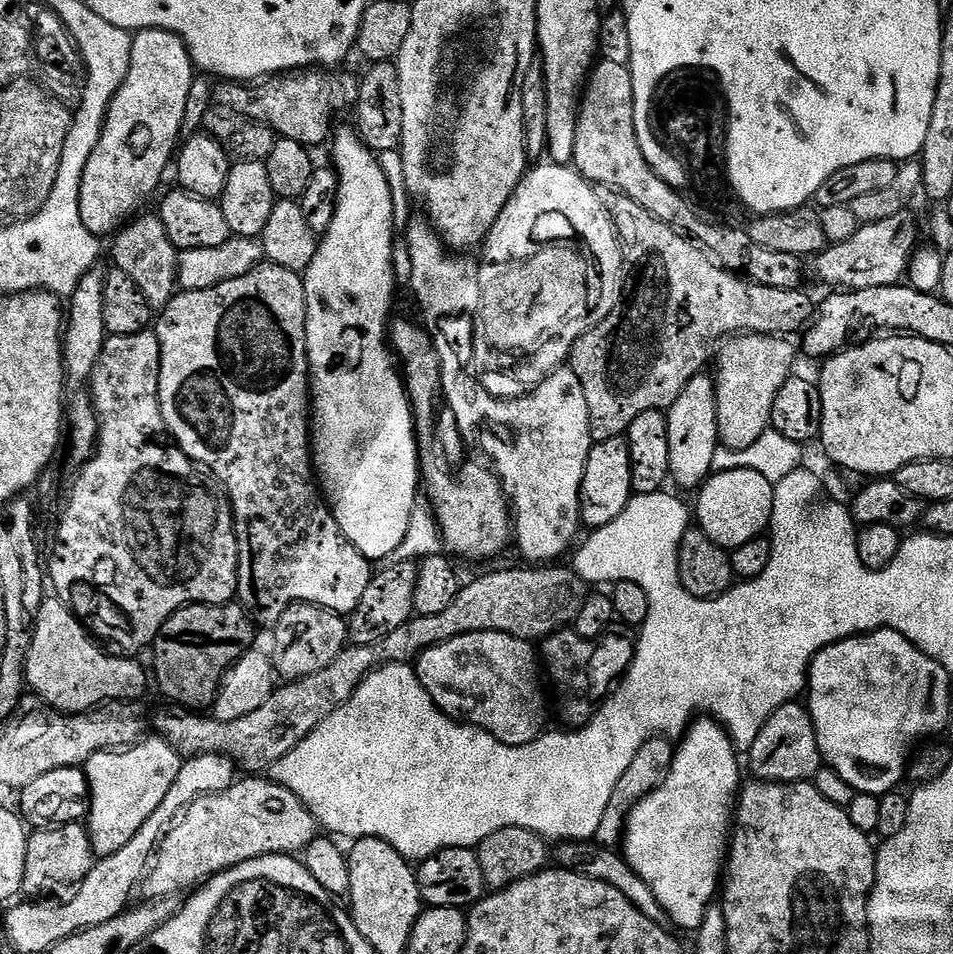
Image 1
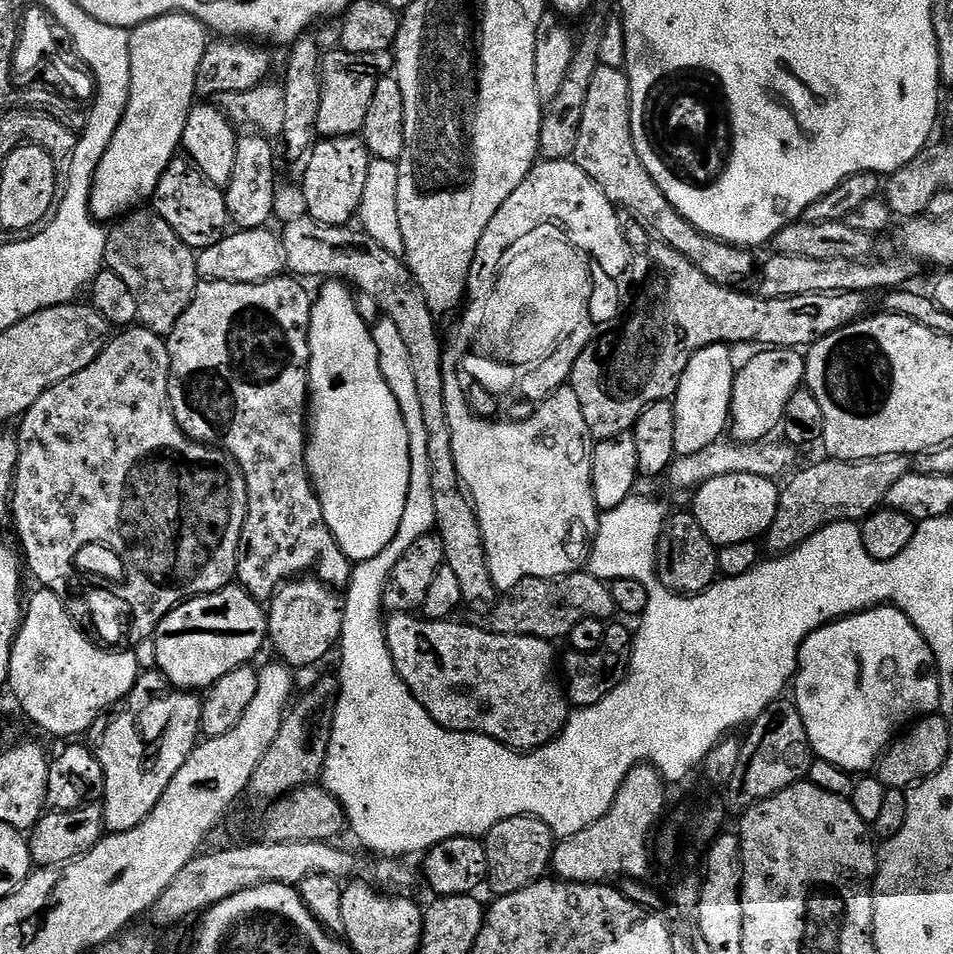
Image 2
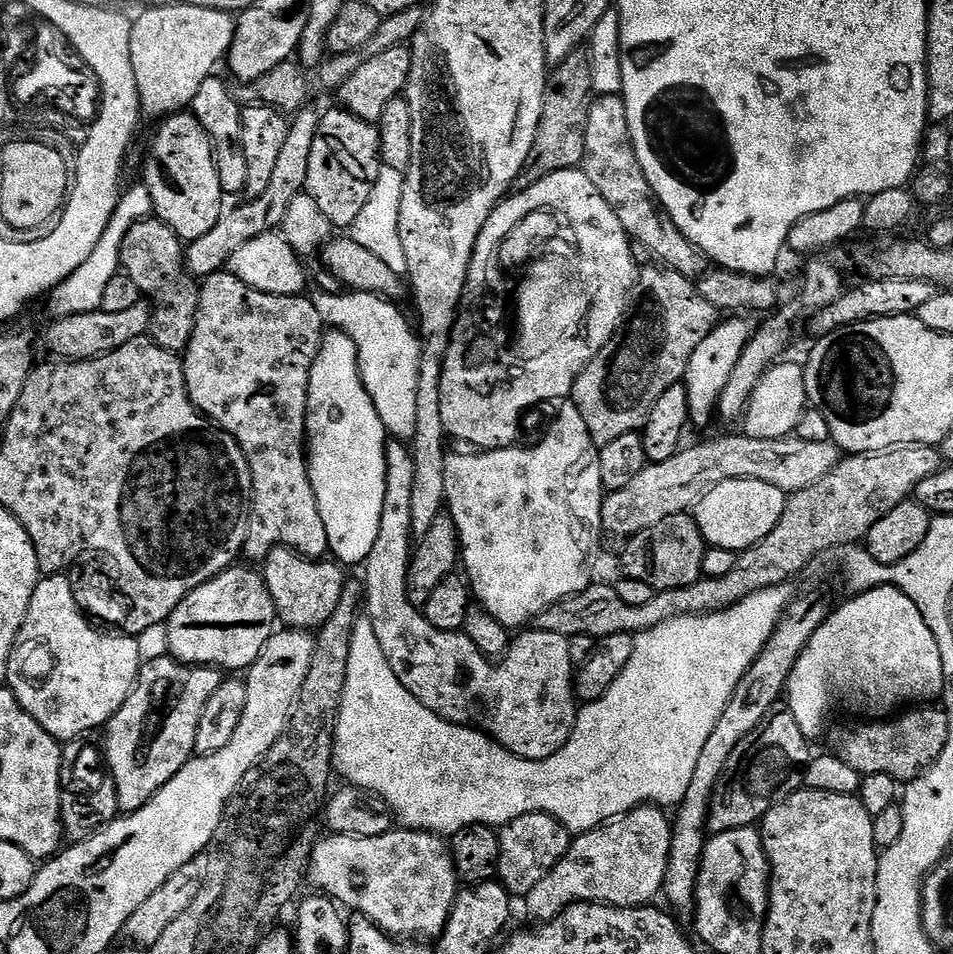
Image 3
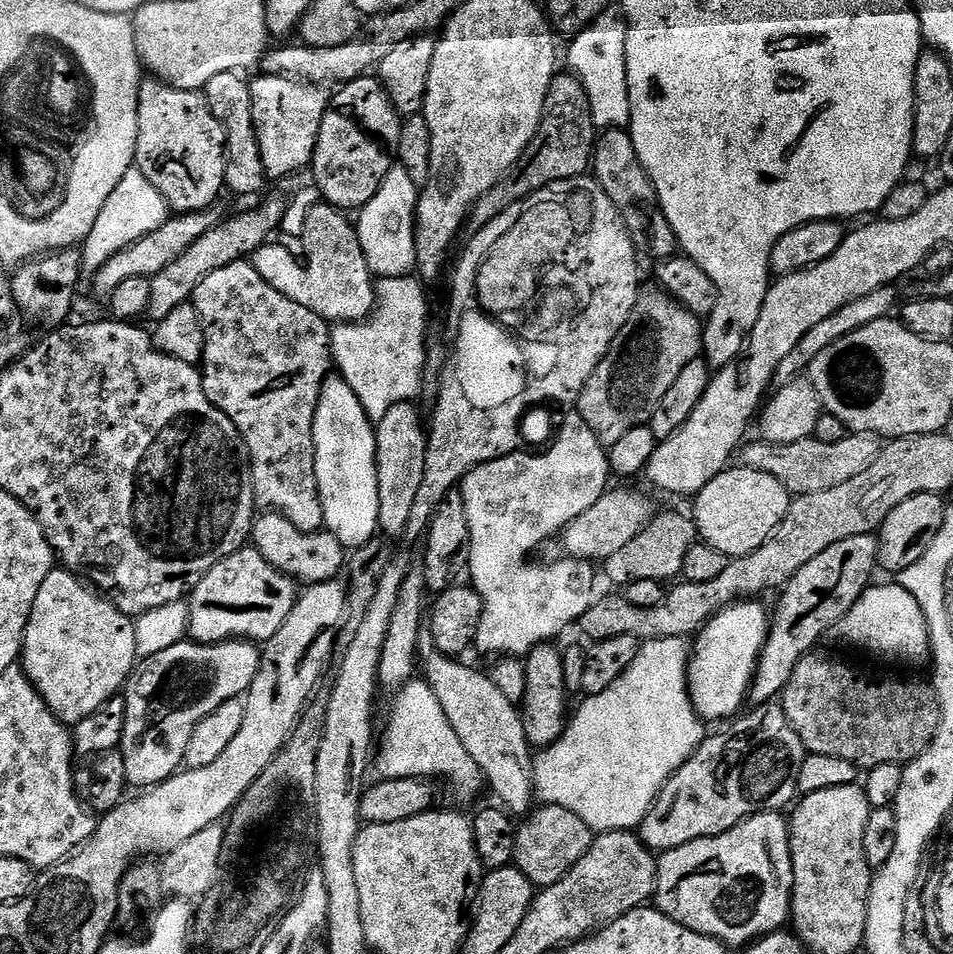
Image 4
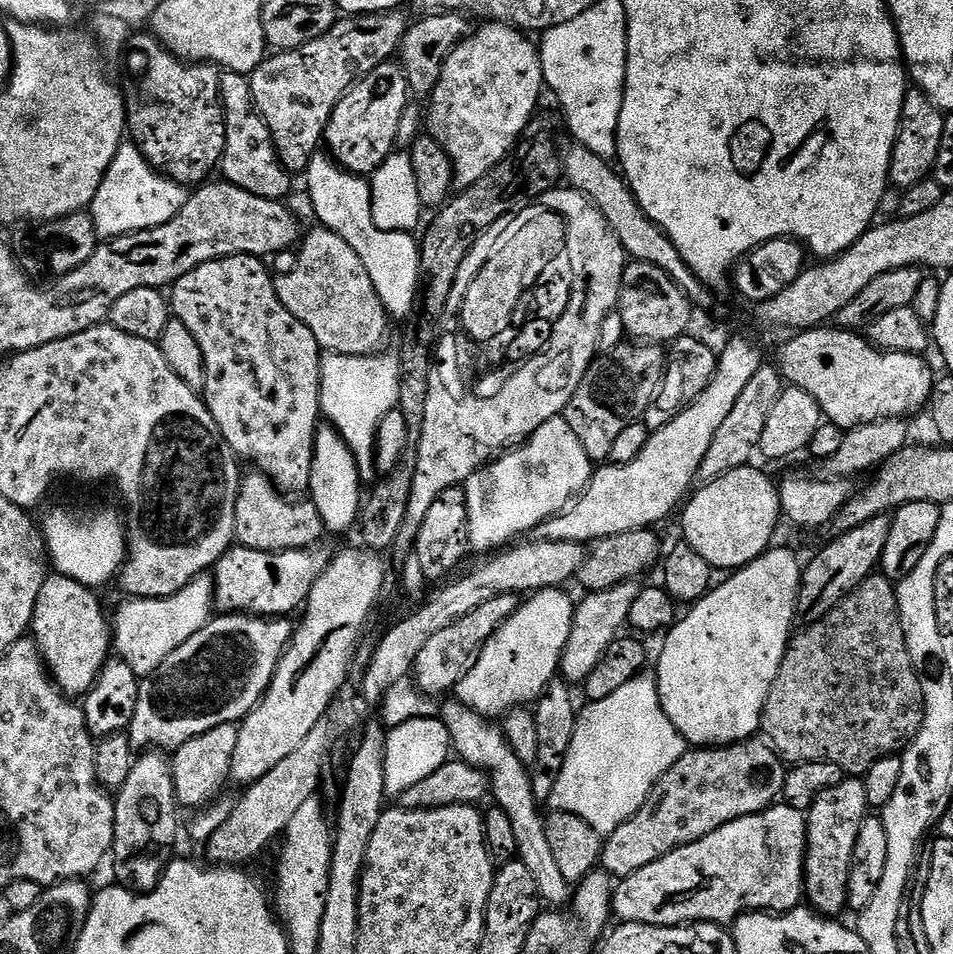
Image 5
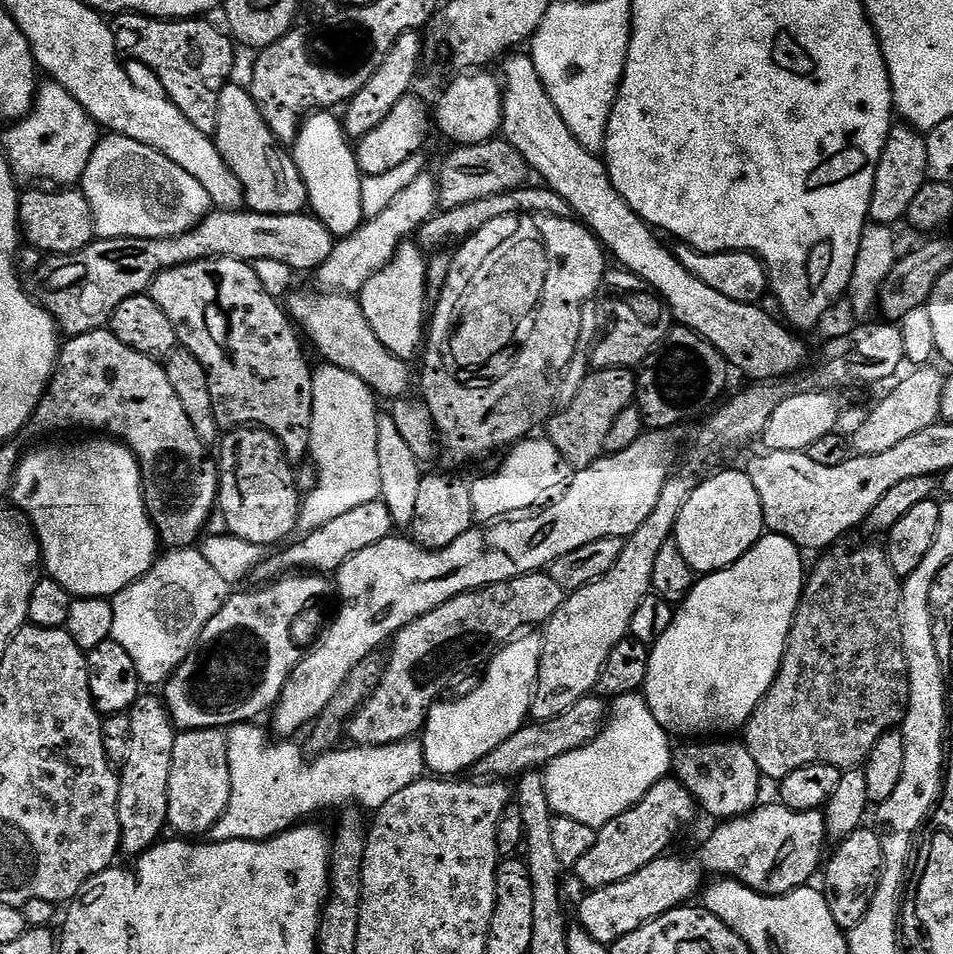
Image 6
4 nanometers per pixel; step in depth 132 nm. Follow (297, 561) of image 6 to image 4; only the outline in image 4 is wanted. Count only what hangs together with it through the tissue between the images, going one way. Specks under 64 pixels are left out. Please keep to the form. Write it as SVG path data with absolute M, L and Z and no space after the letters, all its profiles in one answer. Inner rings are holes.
M245 546L238 549L234 554L230 554L222 562L218 562L218 566L214 566L202 578L202 582L198 582L198 586L193 588L190 593L190 599L187 601L188 608L188 624L187 635L191 637L197 644L220 644L224 640L243 640L245 642L267 642L274 634L278 634L278 630L282 626L282 622L286 622L286 618L290 614L290 610L295 606L298 599L297 585L289 576L284 576L274 566L270 566L270 562L266 562L266 558L262 558L262 554L257 548Z

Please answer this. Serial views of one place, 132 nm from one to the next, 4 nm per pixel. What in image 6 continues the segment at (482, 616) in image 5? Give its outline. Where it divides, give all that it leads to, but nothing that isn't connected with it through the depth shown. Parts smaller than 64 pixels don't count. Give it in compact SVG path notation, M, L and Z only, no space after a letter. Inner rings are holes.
M547 571L527 572L525 576L513 580L498 582L485 588L475 588L473 592L463 592L450 602L430 610L430 614L410 622L402 631L396 633L391 641L392 653L386 656L380 684L371 698L347 723L347 739L352 739L349 741L361 748L373 748L415 737L423 729L432 705L445 695L444 687L455 676L468 676L476 671L479 673L509 640L517 639L525 630L535 629L532 628L535 624L547 624L562 606L565 595L564 588L558 586L558 582L554 582L554 578Z

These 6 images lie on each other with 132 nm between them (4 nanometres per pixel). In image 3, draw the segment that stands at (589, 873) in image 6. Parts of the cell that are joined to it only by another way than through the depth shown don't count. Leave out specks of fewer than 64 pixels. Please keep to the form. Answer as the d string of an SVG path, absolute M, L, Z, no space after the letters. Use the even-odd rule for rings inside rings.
M771 712L749 736L738 742L734 754L730 754L716 793L712 795L708 832L715 834L759 825L771 808L800 791L804 783L804 769L810 759L808 748L810 741L804 737L802 730L798 730L798 722L794 722L792 712Z

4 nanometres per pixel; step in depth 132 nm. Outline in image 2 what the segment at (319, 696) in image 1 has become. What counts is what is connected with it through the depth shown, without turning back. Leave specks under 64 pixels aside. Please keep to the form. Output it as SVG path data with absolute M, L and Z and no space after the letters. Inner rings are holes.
M587 570L572 572L569 576L558 576L555 580L543 580L542 578L530 578L523 580L518 587L511 592L501 595L496 601L495 608L487 613L486 624L489 629L503 636L533 636L539 640L549 642L563 641L586 618L598 618L611 621L611 616L617 615L616 603L612 597L611 587L601 577L593 576Z

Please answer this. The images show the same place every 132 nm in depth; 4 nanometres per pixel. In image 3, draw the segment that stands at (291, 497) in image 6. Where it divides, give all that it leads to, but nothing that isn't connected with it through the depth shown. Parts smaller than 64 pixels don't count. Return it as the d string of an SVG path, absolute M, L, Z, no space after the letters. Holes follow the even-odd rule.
M276 548L262 562L264 585L268 588L270 598L276 607L276 614L281 625L292 630L318 630L338 610L338 602L342 598L342 590L346 579L345 569L339 563L328 558L309 560L289 548Z

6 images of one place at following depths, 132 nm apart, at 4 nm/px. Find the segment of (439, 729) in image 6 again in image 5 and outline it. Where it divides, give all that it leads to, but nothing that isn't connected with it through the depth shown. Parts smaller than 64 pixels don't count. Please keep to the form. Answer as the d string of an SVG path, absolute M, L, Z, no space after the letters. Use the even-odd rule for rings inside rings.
M560 588L531 593L476 653L472 667L454 689L455 699L487 718L503 717L514 708L539 700L544 689L557 679L573 611L574 600Z

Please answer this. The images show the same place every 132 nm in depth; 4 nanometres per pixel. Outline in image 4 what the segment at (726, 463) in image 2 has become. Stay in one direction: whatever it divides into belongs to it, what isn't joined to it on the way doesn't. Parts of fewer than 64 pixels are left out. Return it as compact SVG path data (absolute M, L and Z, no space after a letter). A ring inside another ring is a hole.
M867 432L846 434L842 442L833 444L823 444L814 438L793 444L759 443L748 442L743 445L743 467L753 468L762 474L770 474L778 478L778 482L782 482L782 486L786 486L786 490L793 497L822 494L822 490L834 490L834 486L842 486L842 482L850 482L850 478L855 478L858 474L862 474L862 470L870 467L870 462L878 458L882 447L881 437ZM609 490L602 498L598 498L598 502L594 502L594 506L590 506L590 510L586 510L586 514L574 518L574 522L570 522L568 527L559 533L558 541L560 540L560 548L564 551L561 553L573 560L609 560L611 556L618 554L618 550L622 550L622 546L626 546L626 542L642 534L653 515L654 509L638 493Z

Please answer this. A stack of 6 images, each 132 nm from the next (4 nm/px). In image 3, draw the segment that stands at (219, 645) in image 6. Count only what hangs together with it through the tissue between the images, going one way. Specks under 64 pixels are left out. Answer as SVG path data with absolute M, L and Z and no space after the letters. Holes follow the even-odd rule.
M164 655L156 661L141 663L140 674L131 694L122 702L122 706L112 715L106 725L108 737L102 740L102 751L106 757L106 768L110 779L114 782L121 813L137 812L174 774L178 774L193 759L198 738L198 722L202 722L202 710L206 710L206 702L210 702L214 690L218 690L222 679L219 668L206 668L199 664L182 664Z

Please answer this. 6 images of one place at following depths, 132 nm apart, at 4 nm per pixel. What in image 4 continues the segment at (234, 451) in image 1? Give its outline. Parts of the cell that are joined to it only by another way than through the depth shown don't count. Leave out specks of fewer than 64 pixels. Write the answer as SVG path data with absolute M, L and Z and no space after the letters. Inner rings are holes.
M239 260L230 266L222 266L222 270L214 270L214 274L206 274L206 278L202 278L198 290L194 290L190 304L191 307L198 310L198 318L202 322L202 330L204 331L204 359L202 361L204 393L208 401L212 403L213 409L217 413L221 412L240 431L240 436L244 439L245 446L248 447L248 456L252 459L250 487L255 503L259 507L261 504L261 509L280 513L290 522L294 522L294 526L298 526L298 530L303 532L321 531L324 528L324 511L322 510L318 478L316 477L316 451L312 441L312 431L314 430L314 414L318 410L320 391L324 381L328 379L334 368L329 321L323 320L310 310L306 310L304 306L290 298L278 294L278 290L274 290L274 286L267 284L262 278L262 274L258 274L256 267L248 260Z

